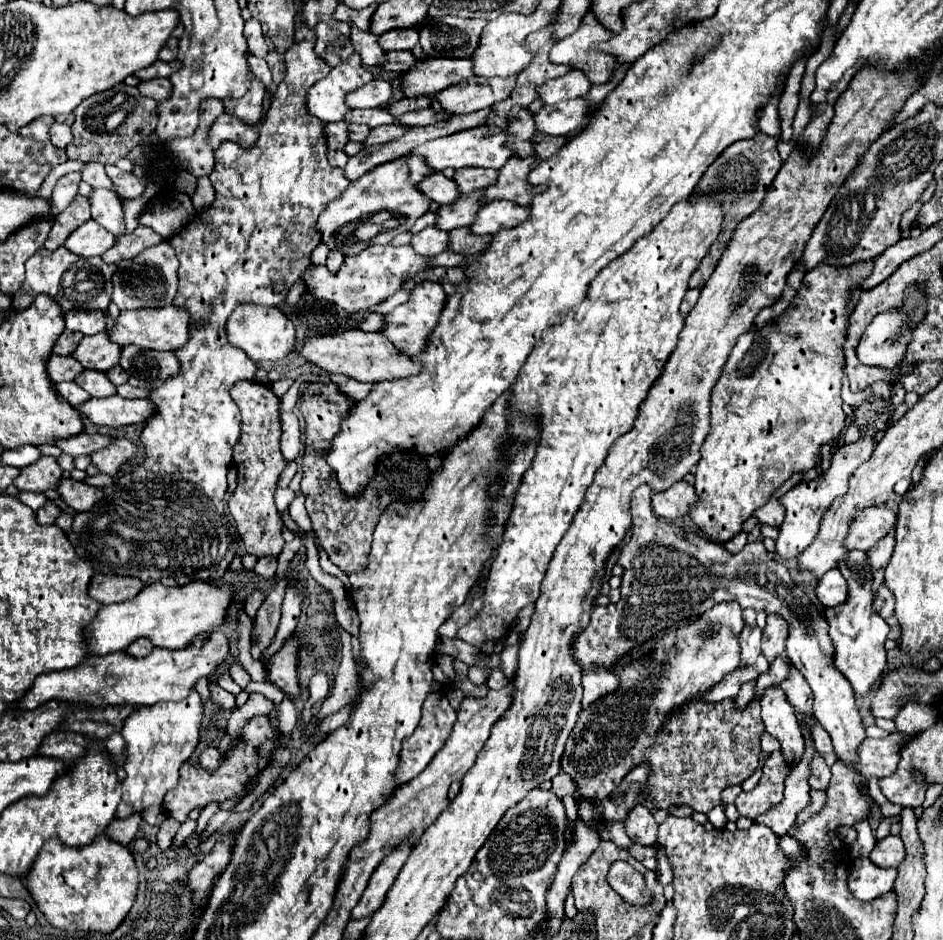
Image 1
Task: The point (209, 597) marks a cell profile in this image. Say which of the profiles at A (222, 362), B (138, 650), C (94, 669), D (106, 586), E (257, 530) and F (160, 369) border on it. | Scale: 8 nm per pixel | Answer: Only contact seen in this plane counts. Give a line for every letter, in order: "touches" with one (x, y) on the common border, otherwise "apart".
A: touches (198, 580)
B: touches (140, 637)
C: touches (186, 645)
D: touches (124, 600)
E: apart
F: apart

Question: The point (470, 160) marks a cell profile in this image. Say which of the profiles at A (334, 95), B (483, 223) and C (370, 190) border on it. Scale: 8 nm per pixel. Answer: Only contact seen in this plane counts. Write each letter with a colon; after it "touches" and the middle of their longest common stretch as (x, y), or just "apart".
A: apart
B: apart
C: touches (424, 161)

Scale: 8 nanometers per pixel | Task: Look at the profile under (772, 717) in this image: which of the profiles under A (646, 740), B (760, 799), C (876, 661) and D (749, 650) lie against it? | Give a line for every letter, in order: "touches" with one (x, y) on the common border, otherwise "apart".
A: touches (761, 716)
B: touches (784, 759)
C: apart
D: apart

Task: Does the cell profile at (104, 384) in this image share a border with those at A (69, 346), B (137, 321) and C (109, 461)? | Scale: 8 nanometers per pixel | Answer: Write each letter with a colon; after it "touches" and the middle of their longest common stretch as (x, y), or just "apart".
A: apart
B: apart
C: apart

